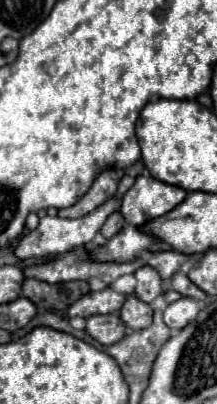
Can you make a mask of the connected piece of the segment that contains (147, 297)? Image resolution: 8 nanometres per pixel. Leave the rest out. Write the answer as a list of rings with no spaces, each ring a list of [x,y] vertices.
[[[141,266],[135,272],[137,278],[137,288],[135,294],[143,300],[143,302],[153,302],[159,294],[163,294],[163,280],[159,276],[159,272],[151,266]]]

